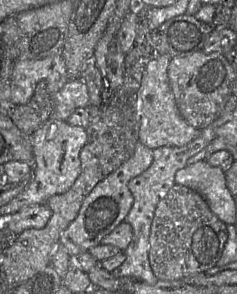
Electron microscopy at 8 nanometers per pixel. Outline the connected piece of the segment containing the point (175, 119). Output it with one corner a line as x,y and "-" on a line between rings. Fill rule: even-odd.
155,55
146,64
138,91
136,113
139,123
139,141
150,149
184,146
197,138
202,129
189,125
176,105
168,78
168,66
172,57

